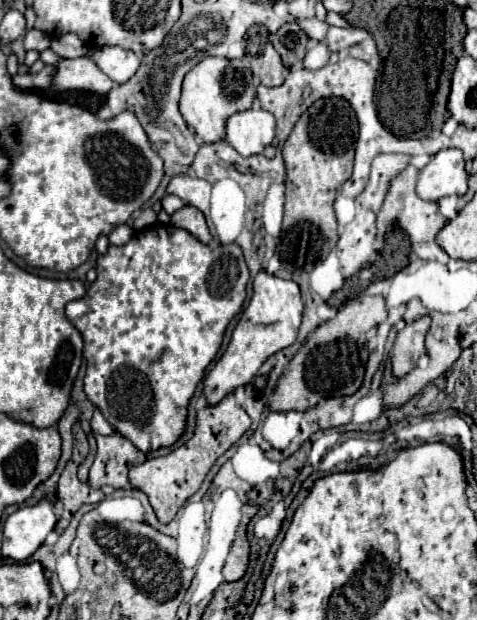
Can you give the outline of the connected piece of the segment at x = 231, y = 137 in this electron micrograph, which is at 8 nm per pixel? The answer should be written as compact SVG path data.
M250 108L234 114L226 126L226 142L242 156L262 154L266 146L274 144L276 118L262 110Z

